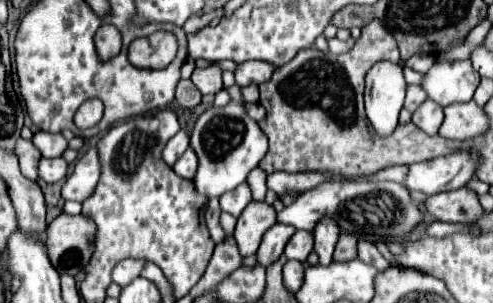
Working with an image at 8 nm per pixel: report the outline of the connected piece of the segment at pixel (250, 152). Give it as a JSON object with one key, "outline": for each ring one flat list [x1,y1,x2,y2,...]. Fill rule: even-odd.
{"outline":[[237,86,227,88,231,94,231,104,223,108,209,108,203,112,191,134,191,146,199,158,199,168,195,174,195,190,205,198,219,198,229,190,235,190,247,180,247,174,259,164,267,152,267,136,257,128,257,122,245,114,243,98]]}

